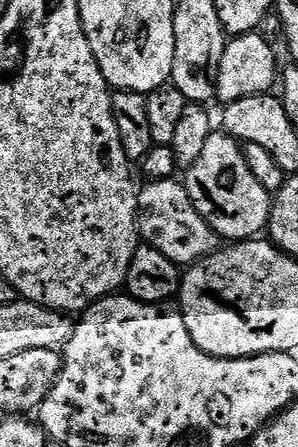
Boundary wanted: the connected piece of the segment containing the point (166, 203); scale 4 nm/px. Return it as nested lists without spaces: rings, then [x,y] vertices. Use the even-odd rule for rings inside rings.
[[[175,179],[150,180],[146,182],[145,187],[140,188],[138,197],[139,235],[144,244],[154,247],[176,265],[187,267],[216,252],[220,248],[221,239],[215,229],[197,211],[186,186],[182,182],[177,183],[176,181]]]

